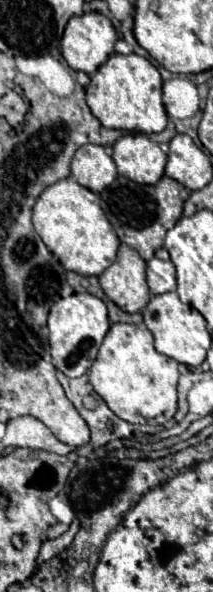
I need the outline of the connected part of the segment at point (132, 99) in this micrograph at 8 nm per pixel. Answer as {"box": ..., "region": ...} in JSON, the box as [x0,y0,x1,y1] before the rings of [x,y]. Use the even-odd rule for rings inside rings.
{"box":[87,54,167,134],"region":[[[111,54],[109,60],[91,74],[91,84],[87,86],[87,104],[91,112],[99,118],[105,128],[153,134],[167,126],[167,112],[161,100],[161,74],[143,56],[137,54]]]}

